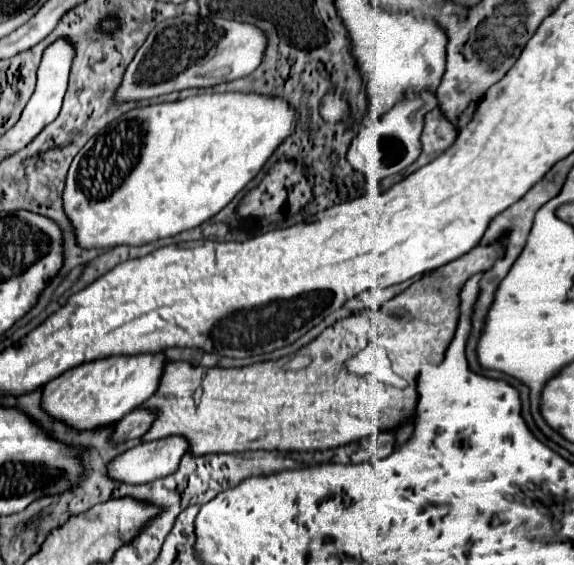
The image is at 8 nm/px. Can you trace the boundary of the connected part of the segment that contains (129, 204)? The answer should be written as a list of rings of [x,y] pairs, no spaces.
[[[240,91],[200,93],[172,103],[126,111],[92,137],[70,165],[64,209],[74,223],[78,245],[86,249],[142,245],[208,221],[258,175],[282,141],[294,133],[296,121],[296,109],[286,99]]]

